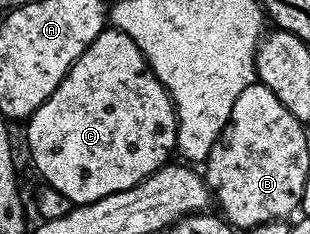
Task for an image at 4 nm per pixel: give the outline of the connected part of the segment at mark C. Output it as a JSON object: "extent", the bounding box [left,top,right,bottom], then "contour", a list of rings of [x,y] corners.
{"extent":[26,28,176,206],"contour":[[[104,28],[97,36],[97,40],[93,40],[93,44],[89,44],[89,48],[85,48],[85,52],[71,65],[71,71],[63,77],[61,84],[53,92],[53,96],[49,96],[49,100],[45,100],[45,104],[41,104],[41,108],[37,108],[37,112],[31,115],[26,126],[27,146],[31,149],[31,162],[39,169],[39,174],[43,177],[42,181],[48,186],[57,188],[57,192],[69,196],[69,200],[75,206],[87,206],[90,202],[96,202],[105,196],[113,196],[113,192],[125,192],[125,188],[133,188],[141,180],[148,178],[150,174],[156,174],[162,166],[168,165],[170,158],[167,157],[176,149],[176,114],[171,95],[151,70],[141,48],[125,32],[114,28]]]}

